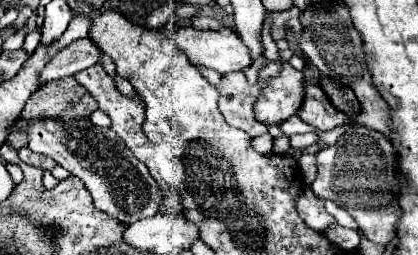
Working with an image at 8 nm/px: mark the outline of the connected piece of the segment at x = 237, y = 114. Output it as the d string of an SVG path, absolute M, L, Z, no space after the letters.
M269 62L261 69L260 77L253 86L247 84L243 72L232 72L222 76L218 86L220 110L230 126L248 132L252 138L266 134L266 126L256 120L254 104L264 88L264 83L272 79L282 69L279 62Z

